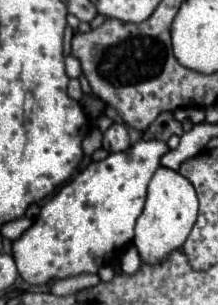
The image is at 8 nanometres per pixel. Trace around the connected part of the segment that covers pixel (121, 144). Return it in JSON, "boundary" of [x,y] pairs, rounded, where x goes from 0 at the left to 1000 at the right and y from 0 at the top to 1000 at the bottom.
{"boundary":[[[514,407],[477,433],[468,485],[495,498],[578,498],[596,485],[596,452],[587,452],[578,413],[569,407]]]}

